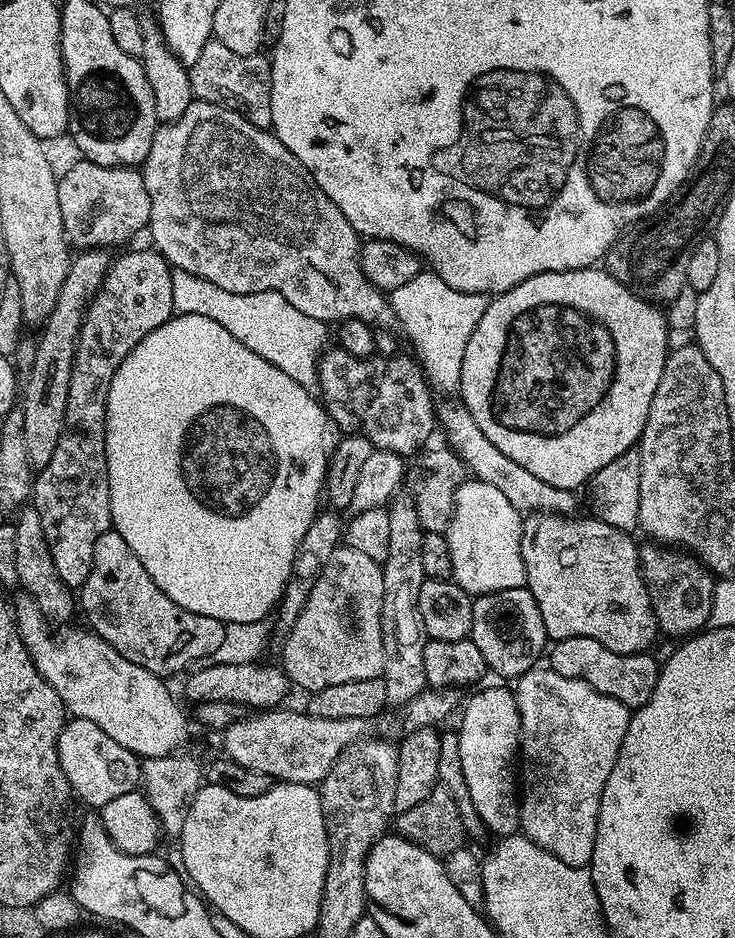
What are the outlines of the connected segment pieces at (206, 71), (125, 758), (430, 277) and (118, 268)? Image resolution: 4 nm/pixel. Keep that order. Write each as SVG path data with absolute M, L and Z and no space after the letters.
M213 38L206 42L206 46L202 46L198 62L188 68L188 77L195 99L235 106L243 110L246 119L254 122L254 126L271 129L272 65L267 55L234 54L234 50L222 46L222 42Z
M69 719L65 723L63 730L58 737L58 762L62 766L62 774L66 774L68 785L72 788L77 801L85 800L89 804L89 809L99 810L106 806L106 802L111 802L113 798L119 798L122 794L130 794L137 791L142 784L142 760L135 756L126 746L118 746L102 726L97 726L95 722L89 720Z
M421 270L418 278L406 282L406 286L398 286L398 290L390 293L394 301L394 316L404 327L408 340L413 345L420 336L424 340L432 340L428 348L419 348L418 356L424 361L427 356L440 356L440 360L456 360L456 374L462 370L462 358L466 358L466 342L470 342L470 334L474 334L474 326L482 322L482 314L486 314L490 300L482 294L466 294L462 290L454 290L454 286L446 286L442 278L438 278L431 270Z
M147 247L126 252L117 260L115 257L96 297L88 304L72 363L62 438L58 438L50 462L35 473L32 482L30 504L38 510L38 518L42 518L56 577L73 590L79 590L90 578L94 546L112 528L106 466L106 402L110 382L114 382L114 374L130 350L174 315L174 269L155 247Z

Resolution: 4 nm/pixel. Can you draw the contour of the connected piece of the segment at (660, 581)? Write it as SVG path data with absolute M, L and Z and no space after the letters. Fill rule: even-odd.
M660 546L640 548L640 573L650 594L654 606L656 626L668 636L687 638L703 629L710 618L710 606L714 598L716 580L713 573L705 570L695 559L684 554L671 556L671 551Z

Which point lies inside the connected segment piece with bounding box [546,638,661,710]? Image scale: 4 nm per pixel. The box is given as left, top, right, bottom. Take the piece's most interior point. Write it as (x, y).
(631, 678)

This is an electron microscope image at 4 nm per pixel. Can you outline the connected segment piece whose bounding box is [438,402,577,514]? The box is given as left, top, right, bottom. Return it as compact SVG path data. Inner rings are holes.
M455 403L439 405L438 424L442 432L444 428L445 434L448 435L447 447L464 461L465 469L475 479L490 482L490 486L498 486L498 490L502 490L502 495L509 500L510 506L514 506L521 514L537 512L572 514L577 511L575 491L550 486L542 482L542 478L534 478L534 474L518 466L518 462L506 458L506 454L502 454L502 450L498 450L498 446L494 446L494 442L490 442L490 438L486 438L482 430L478 430L478 422L474 422L474 414L466 410L464 403Z

